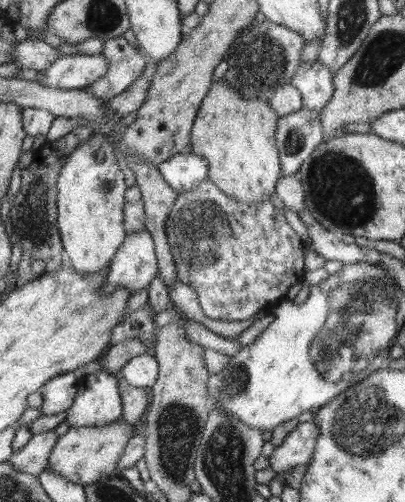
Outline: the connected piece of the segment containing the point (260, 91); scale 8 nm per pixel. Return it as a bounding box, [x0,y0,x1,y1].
[223,20,305,102]

